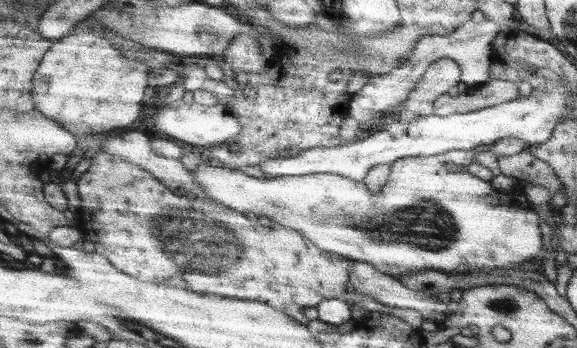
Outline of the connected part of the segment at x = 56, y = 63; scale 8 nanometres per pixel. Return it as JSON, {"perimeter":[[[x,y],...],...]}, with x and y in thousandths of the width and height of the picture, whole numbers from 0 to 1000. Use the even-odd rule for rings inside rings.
{"perimeter":[[[130,95],[95,118],[75,164],[68,216],[61,216],[61,296],[85,342],[102,348],[127,388],[192,382],[227,365],[248,319],[258,193],[227,175],[189,112],[165,95]]]}

